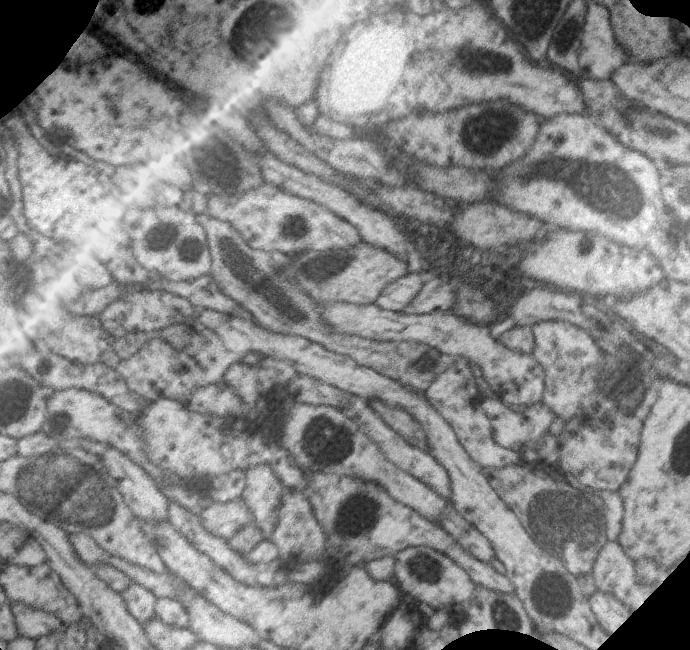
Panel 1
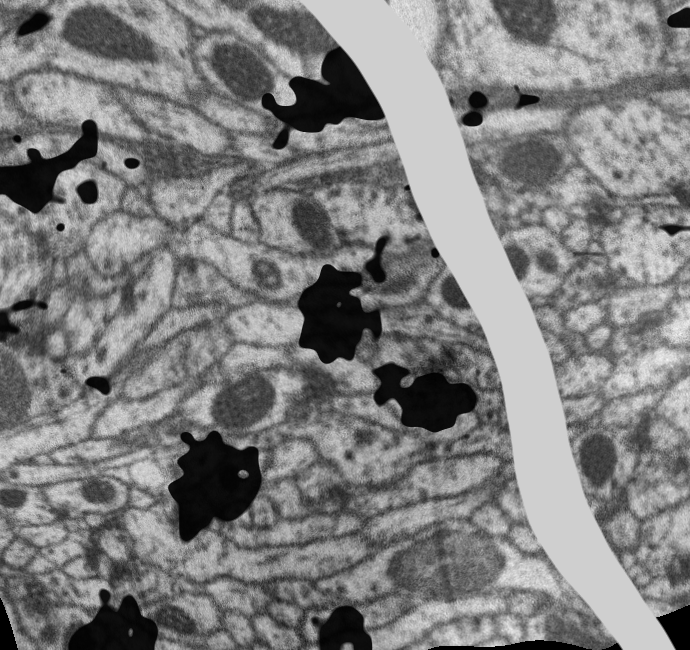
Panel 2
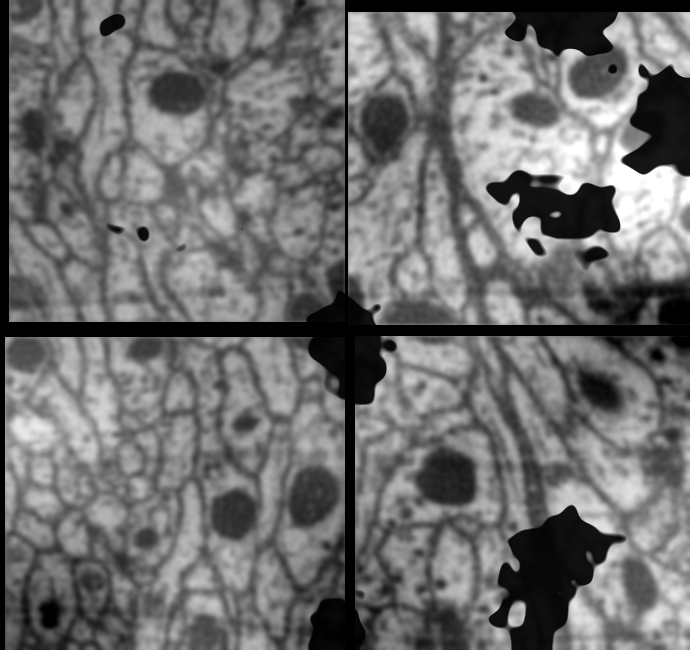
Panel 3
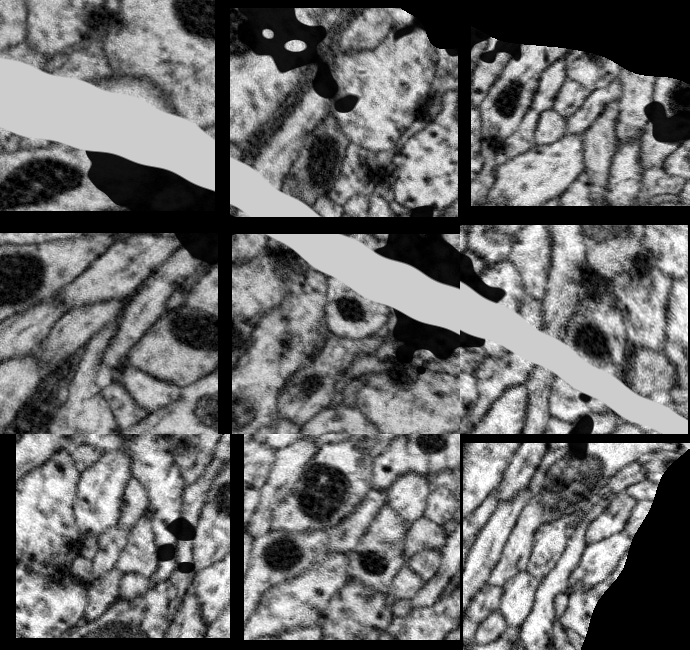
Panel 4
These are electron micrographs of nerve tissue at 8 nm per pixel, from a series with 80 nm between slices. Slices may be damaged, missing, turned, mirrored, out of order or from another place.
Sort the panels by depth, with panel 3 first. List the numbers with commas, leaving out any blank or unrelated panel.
3, 4, 2, 1

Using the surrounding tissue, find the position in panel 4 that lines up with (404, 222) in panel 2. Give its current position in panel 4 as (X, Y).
(284, 280)

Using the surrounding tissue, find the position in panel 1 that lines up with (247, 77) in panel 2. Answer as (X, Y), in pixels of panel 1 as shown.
(491, 132)

